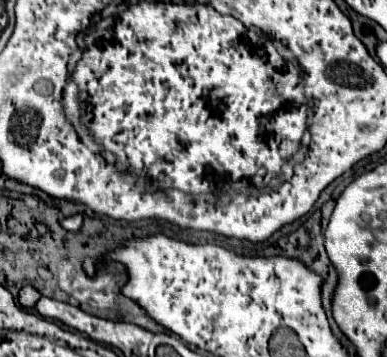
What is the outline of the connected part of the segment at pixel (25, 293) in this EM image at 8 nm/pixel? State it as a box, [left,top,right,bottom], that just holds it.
[19,286,41,308]

